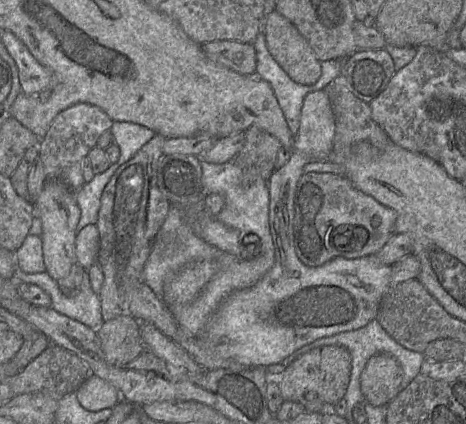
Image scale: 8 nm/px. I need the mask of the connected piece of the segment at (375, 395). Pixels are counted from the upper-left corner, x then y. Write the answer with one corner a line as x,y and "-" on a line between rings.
377,354
366,363
360,375
360,389
373,406
388,404
399,392
402,369
389,354

